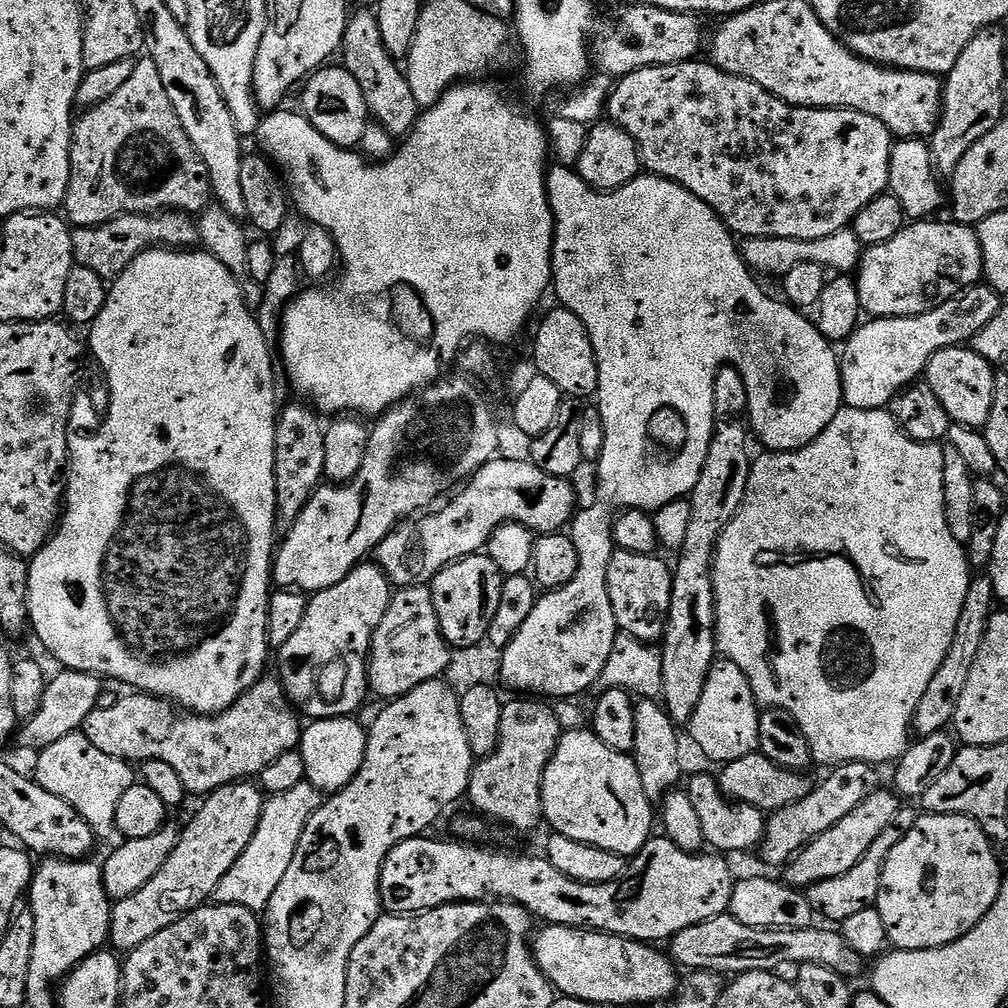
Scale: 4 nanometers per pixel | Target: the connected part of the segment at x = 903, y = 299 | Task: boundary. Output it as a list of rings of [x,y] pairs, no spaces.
[[[929,218],[905,223],[904,229],[898,234],[894,234],[894,238],[890,238],[890,242],[874,244],[863,249],[863,256],[860,257],[859,267],[854,272],[854,279],[861,309],[869,317],[926,314],[930,310],[942,306],[942,302],[954,298],[968,288],[977,287],[981,283],[984,263],[975,227],[940,219]]]

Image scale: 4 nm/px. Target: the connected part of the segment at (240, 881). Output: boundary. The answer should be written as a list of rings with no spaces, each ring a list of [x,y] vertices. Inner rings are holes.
[[[307,782],[294,786],[294,790],[286,790],[286,794],[269,795],[264,802],[258,830],[254,830],[254,838],[250,838],[250,846],[246,846],[242,858],[226,870],[226,878],[218,882],[215,903],[233,904],[257,914],[263,913],[270,898],[274,898],[274,890],[278,890],[278,882],[282,882],[290,862],[294,862],[294,850],[298,850],[298,842],[321,803],[322,793]]]

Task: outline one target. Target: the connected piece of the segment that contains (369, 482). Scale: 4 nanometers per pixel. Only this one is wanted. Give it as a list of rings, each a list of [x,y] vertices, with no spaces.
[[[456,374],[453,380],[448,379],[441,378],[435,384],[429,384],[428,387],[421,388],[419,392],[412,393],[407,400],[402,400],[393,408],[388,409],[383,416],[371,425],[368,434],[368,445],[366,446],[366,458],[362,462],[362,470],[358,470],[358,474],[353,480],[348,481],[347,484],[321,486],[316,489],[315,494],[310,498],[310,502],[306,502],[302,514],[298,514],[298,518],[287,529],[288,537],[285,540],[283,537],[275,549],[272,562],[272,582],[276,588],[295,588],[305,594],[315,594],[322,590],[330,590],[330,586],[338,586],[338,582],[342,582],[342,578],[349,576],[355,570],[357,564],[375,553],[377,546],[396,527],[405,523],[409,518],[431,509],[437,503],[435,500],[439,496],[445,495],[444,497],[447,497],[453,490],[459,489],[481,466],[489,464],[499,453],[496,451],[500,448],[500,428],[496,425],[496,412],[488,405],[487,398],[475,388],[477,385],[471,379],[465,378],[463,375]]]

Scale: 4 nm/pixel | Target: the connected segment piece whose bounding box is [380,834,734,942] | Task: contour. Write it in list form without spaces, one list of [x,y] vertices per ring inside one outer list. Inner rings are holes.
[[[421,834],[415,836],[412,840],[404,840],[401,844],[396,844],[394,850],[390,850],[390,854],[380,871],[380,907],[385,913],[415,914],[417,912],[425,912],[431,908],[437,908],[443,904],[458,904],[461,902],[511,902],[513,904],[520,904],[527,912],[532,913],[537,921],[544,920],[540,922],[548,926],[564,924],[568,928],[590,928],[598,932],[609,932],[612,936],[624,936],[628,940],[643,940],[645,942],[660,942],[656,940],[664,940],[664,942],[668,942],[682,930],[686,930],[686,926],[694,926],[698,922],[706,922],[715,916],[725,915],[728,912],[730,898],[732,897],[734,875],[732,876],[732,868],[724,861],[727,859],[723,855],[708,854],[712,856],[704,856],[705,854],[693,854],[686,850],[678,850],[678,846],[674,846],[674,842],[670,842],[668,837],[663,834],[648,839],[646,846],[642,846],[642,850],[631,857],[630,863],[620,879],[614,882],[606,882],[605,884],[574,882],[570,878],[566,878],[566,874],[554,870],[552,863],[543,855],[511,856],[508,852],[495,852],[492,848],[479,848],[481,845],[476,842],[453,842],[451,839],[448,839],[449,841],[427,840],[428,838],[427,835]]]

